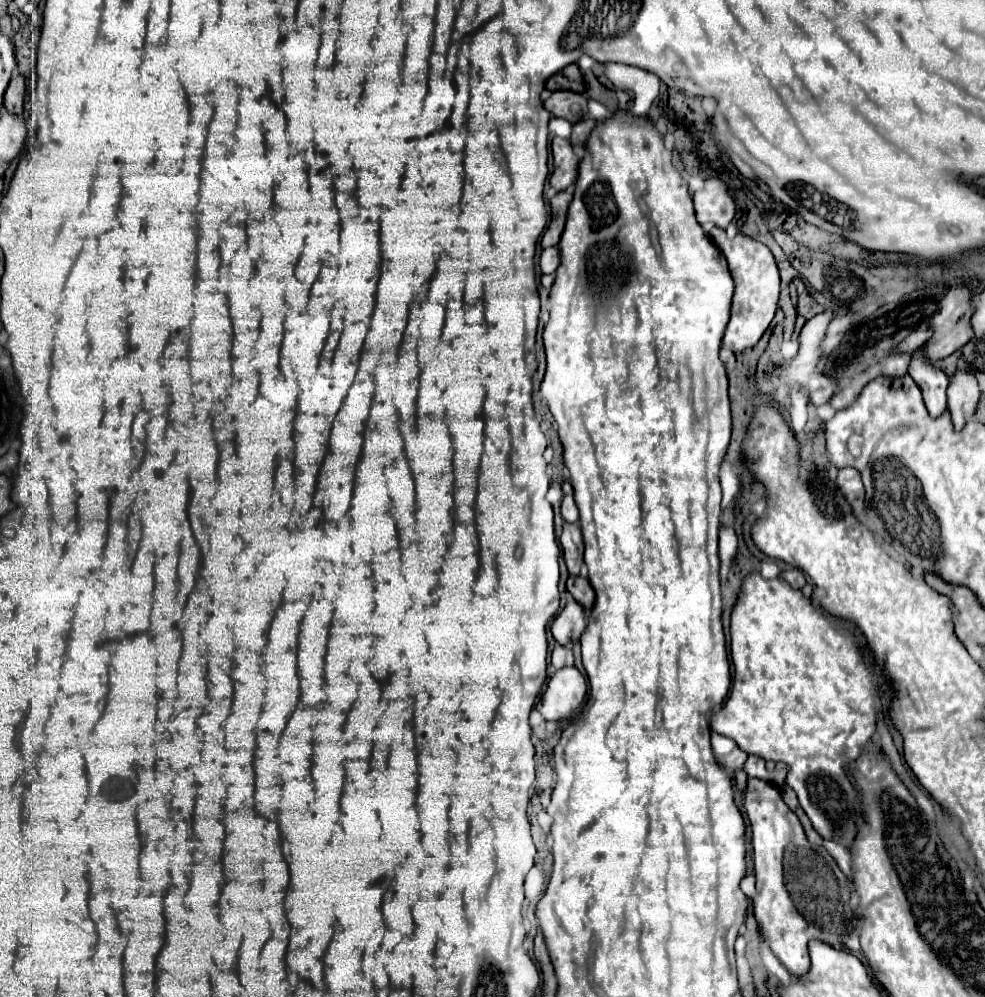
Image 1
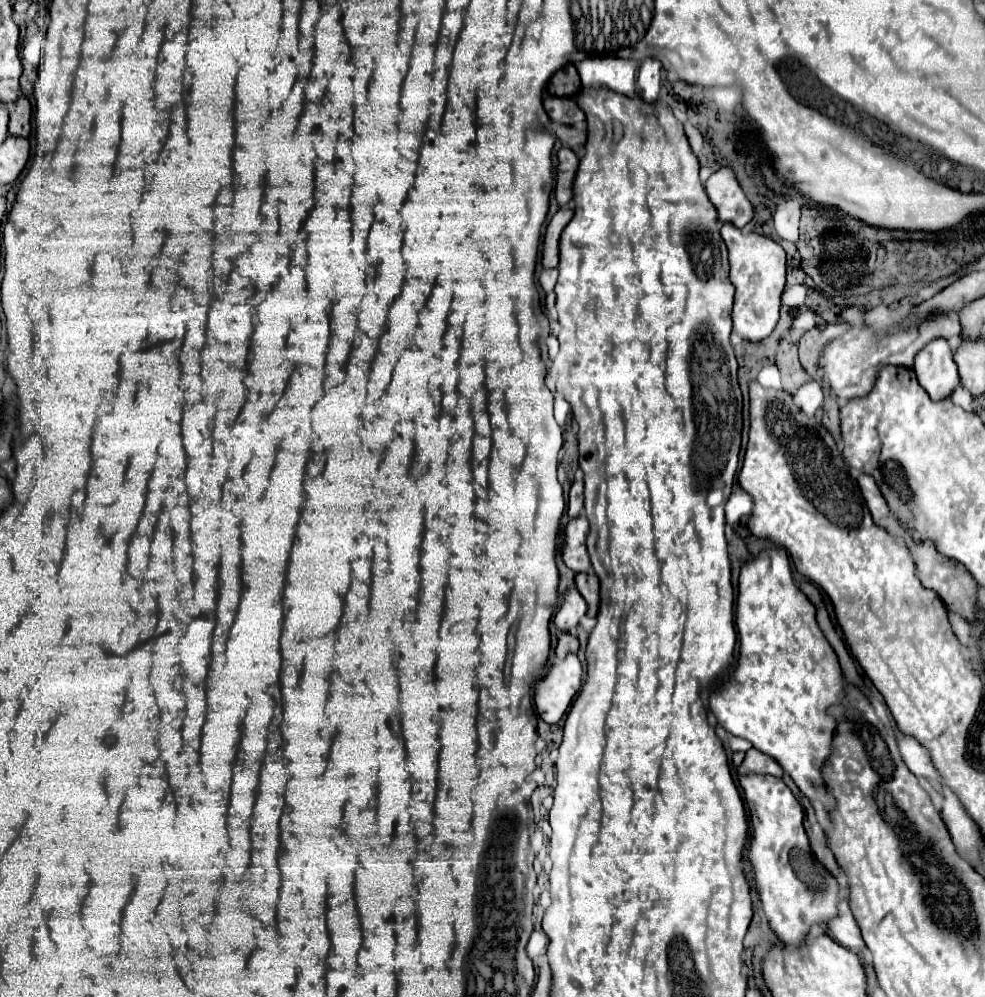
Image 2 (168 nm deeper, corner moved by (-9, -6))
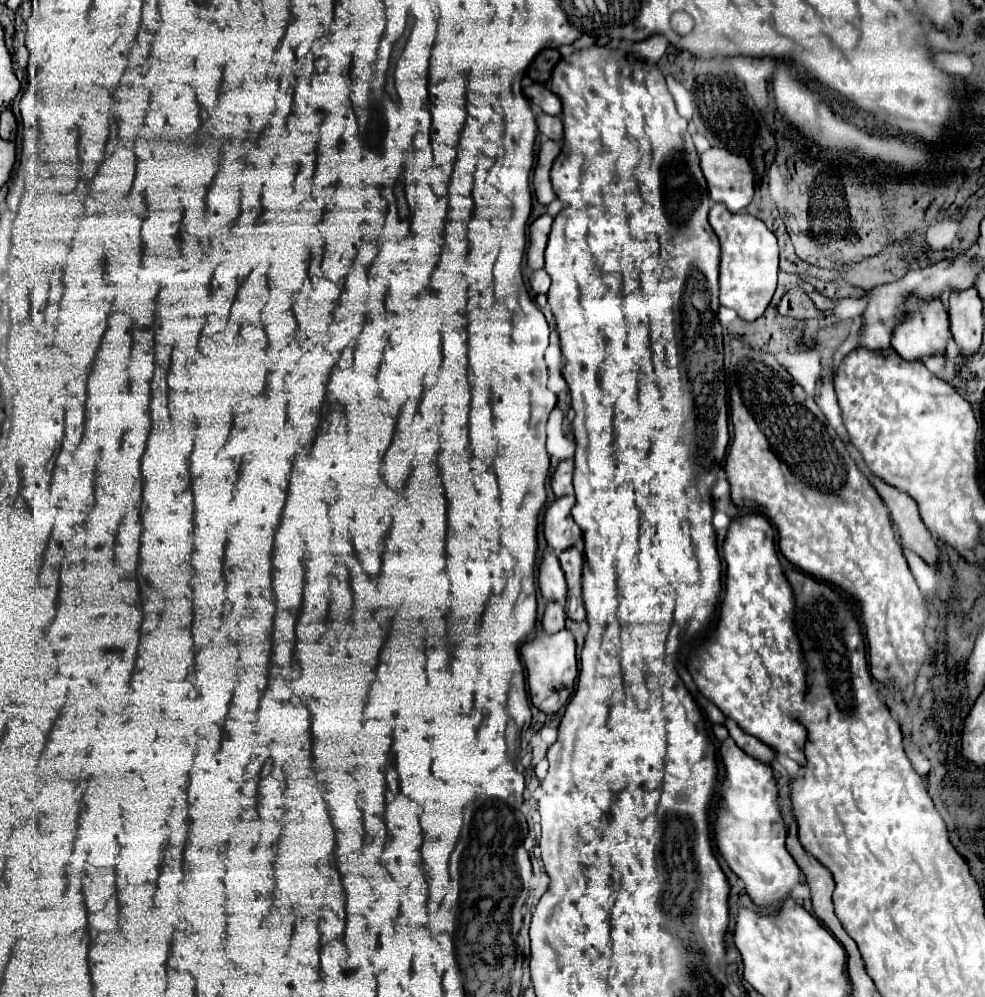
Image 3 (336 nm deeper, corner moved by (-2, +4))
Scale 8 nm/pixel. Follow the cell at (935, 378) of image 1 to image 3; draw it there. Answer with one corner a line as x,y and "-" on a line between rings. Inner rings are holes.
940,299
928,301
926,305
920,301
914,301
910,305
910,313
892,335
892,349
898,351
900,357
906,361
922,361
922,357
934,357
934,355
946,355
946,345
952,339
952,333
948,329
948,313
944,311
944,305

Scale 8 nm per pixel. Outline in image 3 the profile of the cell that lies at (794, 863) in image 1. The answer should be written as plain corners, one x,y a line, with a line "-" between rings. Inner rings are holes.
732,739
722,743
726,777
722,783
722,805
716,817
716,845
730,869
744,881
754,905
776,913
790,891
806,883
802,869
786,849
788,825
778,805
778,783
772,767
748,757

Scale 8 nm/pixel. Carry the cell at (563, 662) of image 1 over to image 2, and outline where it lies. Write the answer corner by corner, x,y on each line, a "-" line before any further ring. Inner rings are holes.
561,633
561,635
559,635
557,647
555,647
555,653
557,653
559,659
563,659
569,651
577,653
577,649
579,649
579,641
577,641
575,635
571,635
571,633

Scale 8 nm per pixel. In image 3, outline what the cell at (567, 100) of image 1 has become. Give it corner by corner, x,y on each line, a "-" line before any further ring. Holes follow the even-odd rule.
534,83
530,87
524,87
524,95
528,97
530,103
540,107
548,115
560,115
562,113
562,101
546,85

